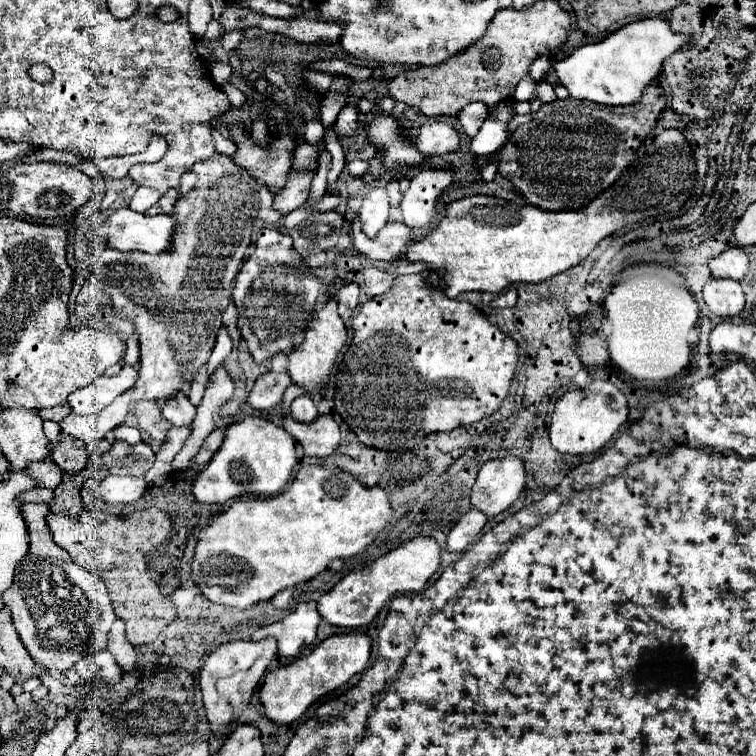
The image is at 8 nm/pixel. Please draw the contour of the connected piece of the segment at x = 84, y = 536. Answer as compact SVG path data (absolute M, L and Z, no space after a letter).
M149 507L149 509L143 509L143 511L135 511L127 517L115 517L115 515L107 515L107 513L91 513L91 511L83 511L81 515L77 517L69 517L69 515L55 515L55 513L49 513L47 515L47 527L53 535L53 543L59 545L61 549L65 549L71 559L81 565L85 571L101 577L105 581L105 591L92 591L90 593L107 593L109 595L109 601L111 601L111 607L113 607L113 613L115 613L115 621L109 629L111 631L117 631L117 625L125 631L125 639L135 647L135 653L137 653L137 647L143 645L143 643L153 643L157 639L157 635L177 617L177 609L175 605L171 603L169 597L165 597L159 589L159 585L151 579L149 575L149 569L147 569L147 553L165 543L173 531L173 525L171 525L171 519L167 517L167 513L155 509L155 507Z

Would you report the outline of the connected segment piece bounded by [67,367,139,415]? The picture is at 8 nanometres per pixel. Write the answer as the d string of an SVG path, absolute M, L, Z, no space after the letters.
M123 367L115 377L97 377L89 385L73 391L67 397L71 409L79 415L91 415L107 407L119 393L127 391L137 379L137 367Z

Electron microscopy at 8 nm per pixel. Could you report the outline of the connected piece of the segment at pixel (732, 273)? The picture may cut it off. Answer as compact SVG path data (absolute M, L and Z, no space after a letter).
M731 247L725 253L721 253L719 257L715 257L711 263L711 275L715 279L733 279L733 281L743 281L743 277L747 275L747 267L749 267L749 259L745 255L743 249L739 247Z

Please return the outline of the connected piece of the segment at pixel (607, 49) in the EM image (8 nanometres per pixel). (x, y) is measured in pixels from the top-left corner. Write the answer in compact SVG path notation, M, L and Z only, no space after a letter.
M641 19L621 27L595 45L583 45L569 57L555 63L557 77L575 99L589 99L601 105L633 105L643 89L663 71L663 61L677 51L693 49L693 37L673 33L667 19Z

